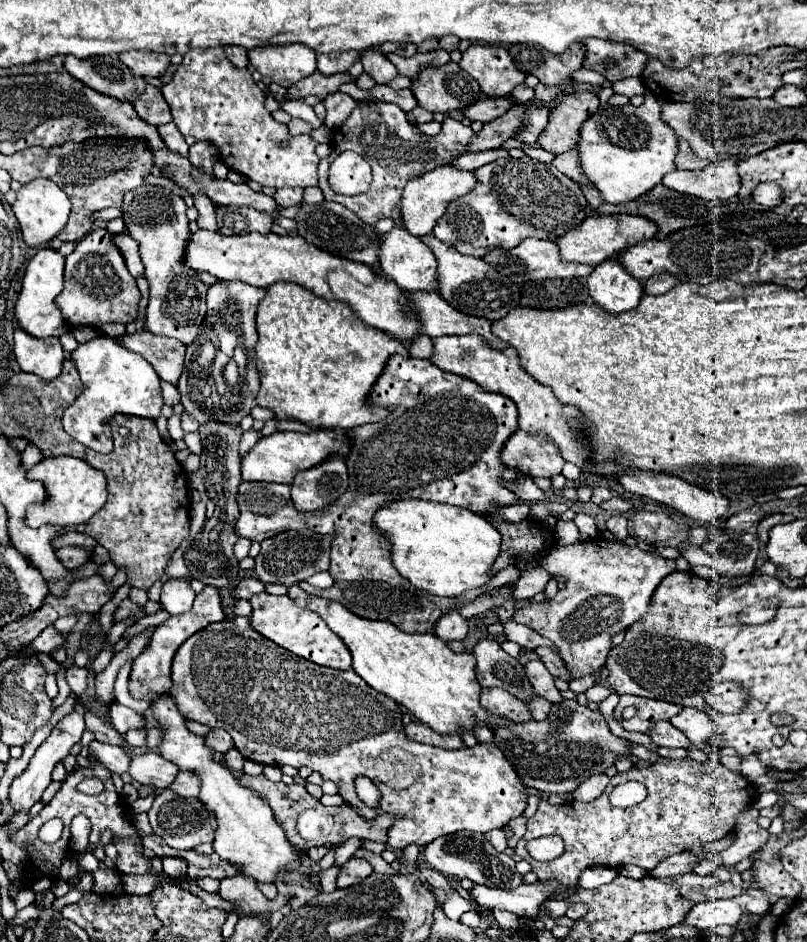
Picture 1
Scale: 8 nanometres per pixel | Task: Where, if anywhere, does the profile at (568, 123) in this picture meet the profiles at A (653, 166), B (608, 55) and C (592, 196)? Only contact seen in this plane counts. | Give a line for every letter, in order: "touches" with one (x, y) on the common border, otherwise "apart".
A: touches (581, 125)
B: apart
C: apart

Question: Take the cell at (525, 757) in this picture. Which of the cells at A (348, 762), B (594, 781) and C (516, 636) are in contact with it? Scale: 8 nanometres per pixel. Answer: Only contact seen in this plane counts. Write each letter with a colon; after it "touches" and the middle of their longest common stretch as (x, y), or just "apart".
A: touches (511, 764)
B: touches (586, 779)
C: apart

